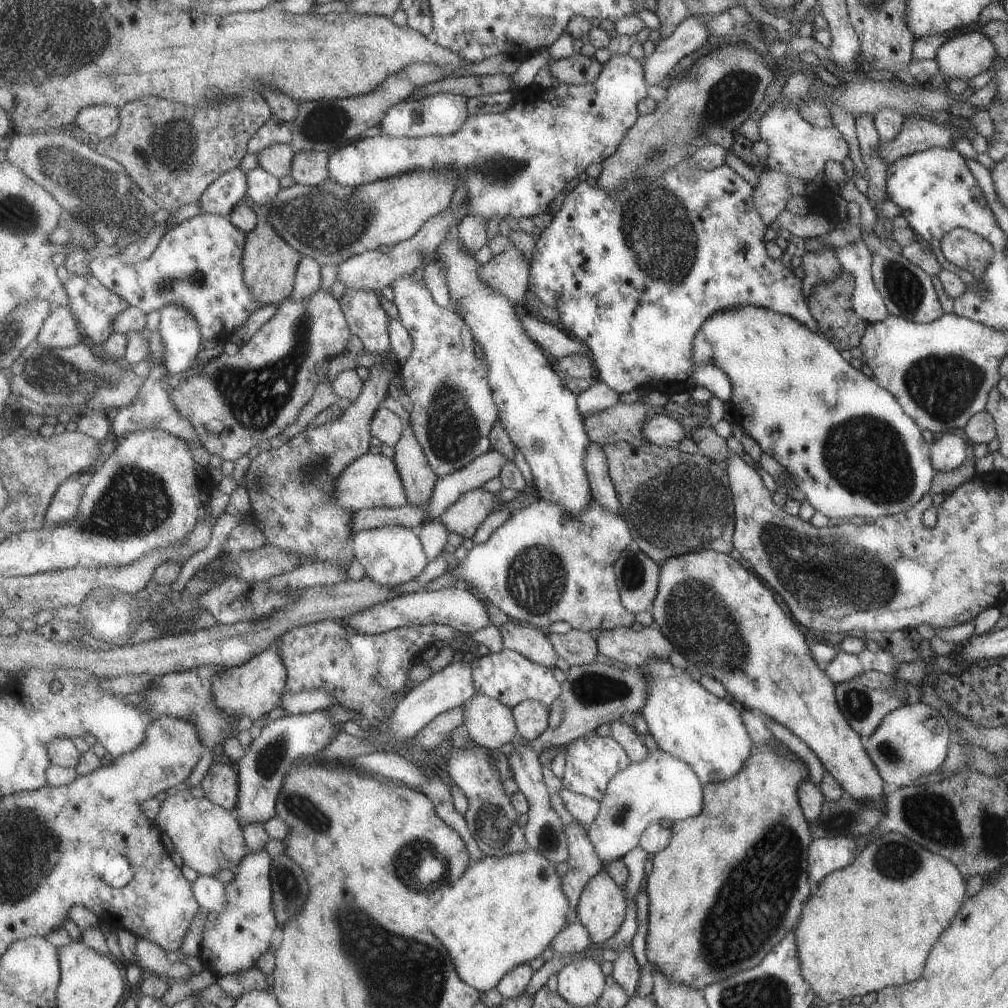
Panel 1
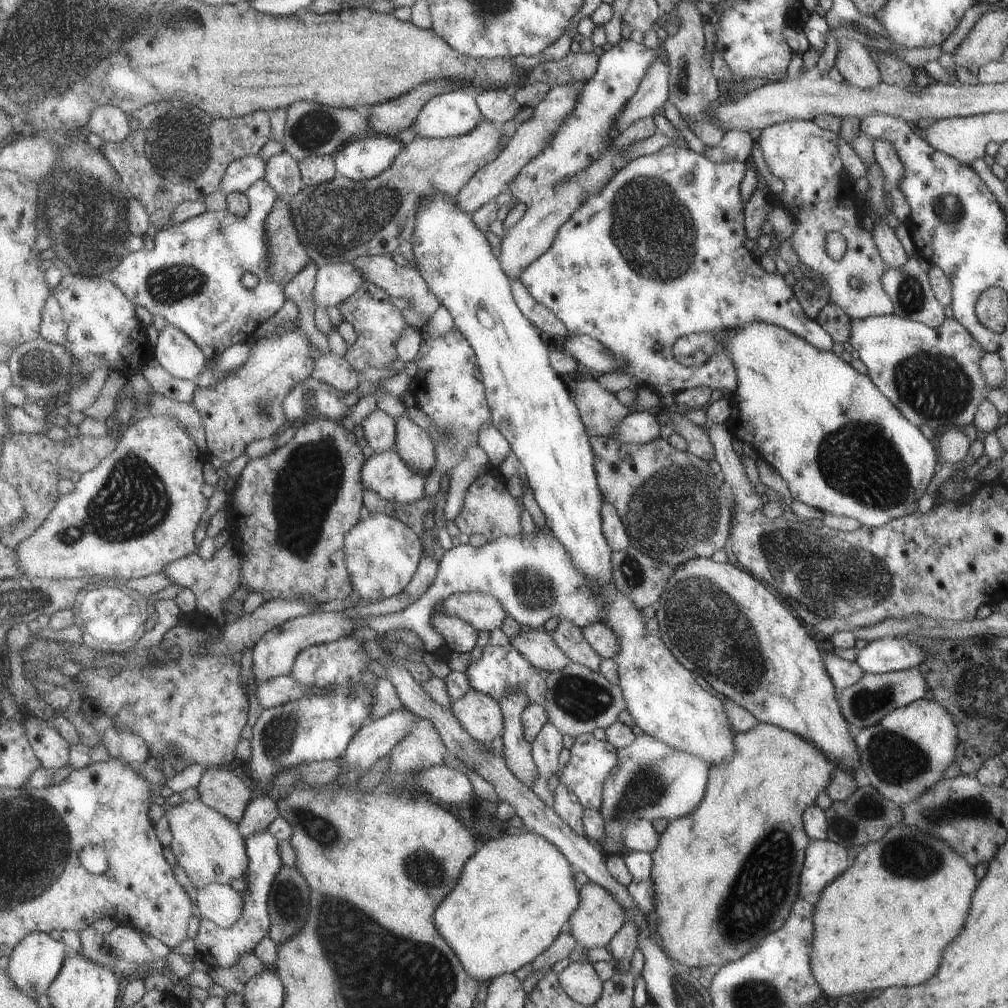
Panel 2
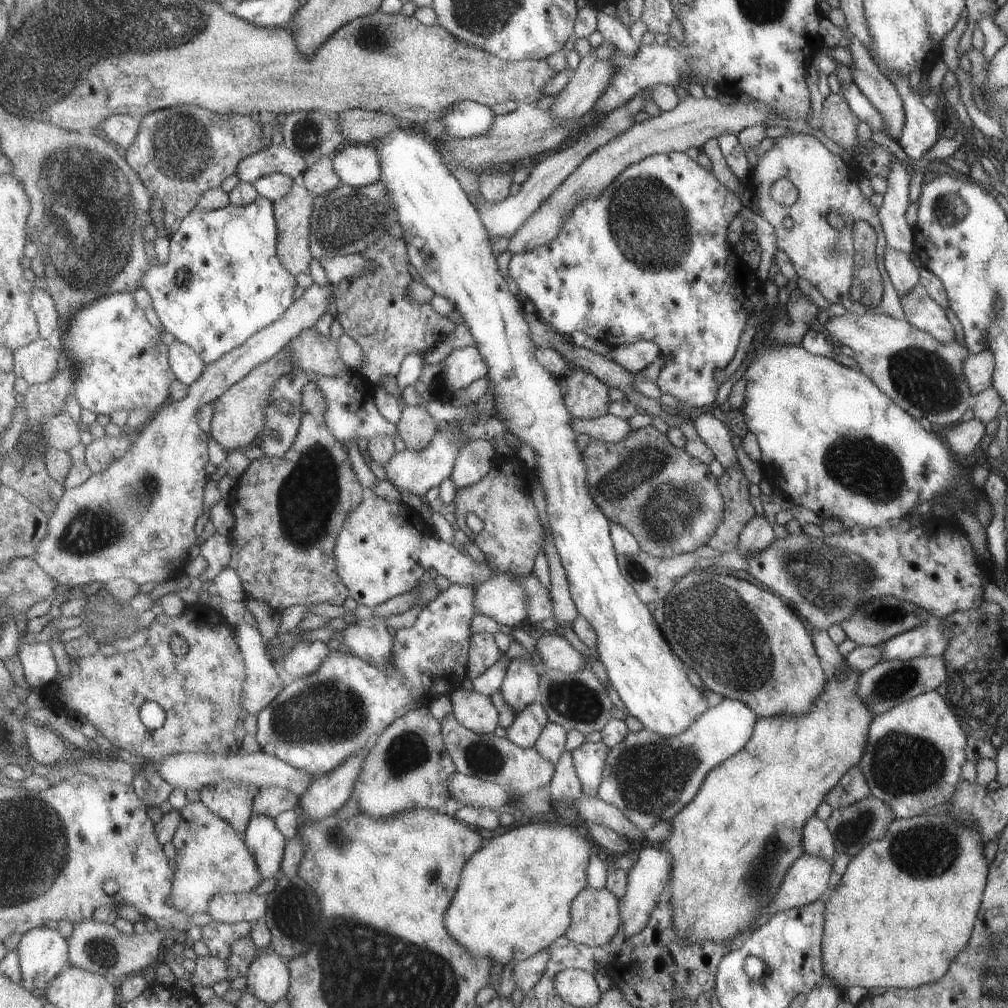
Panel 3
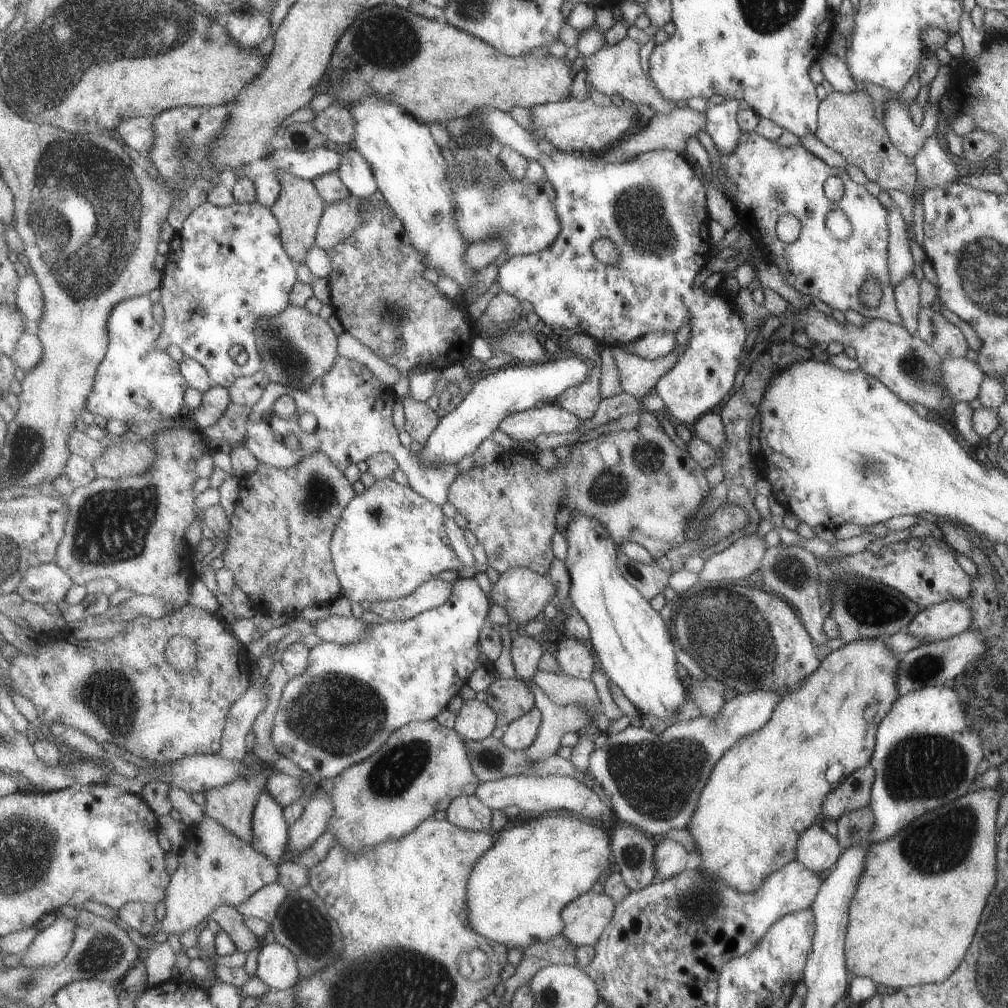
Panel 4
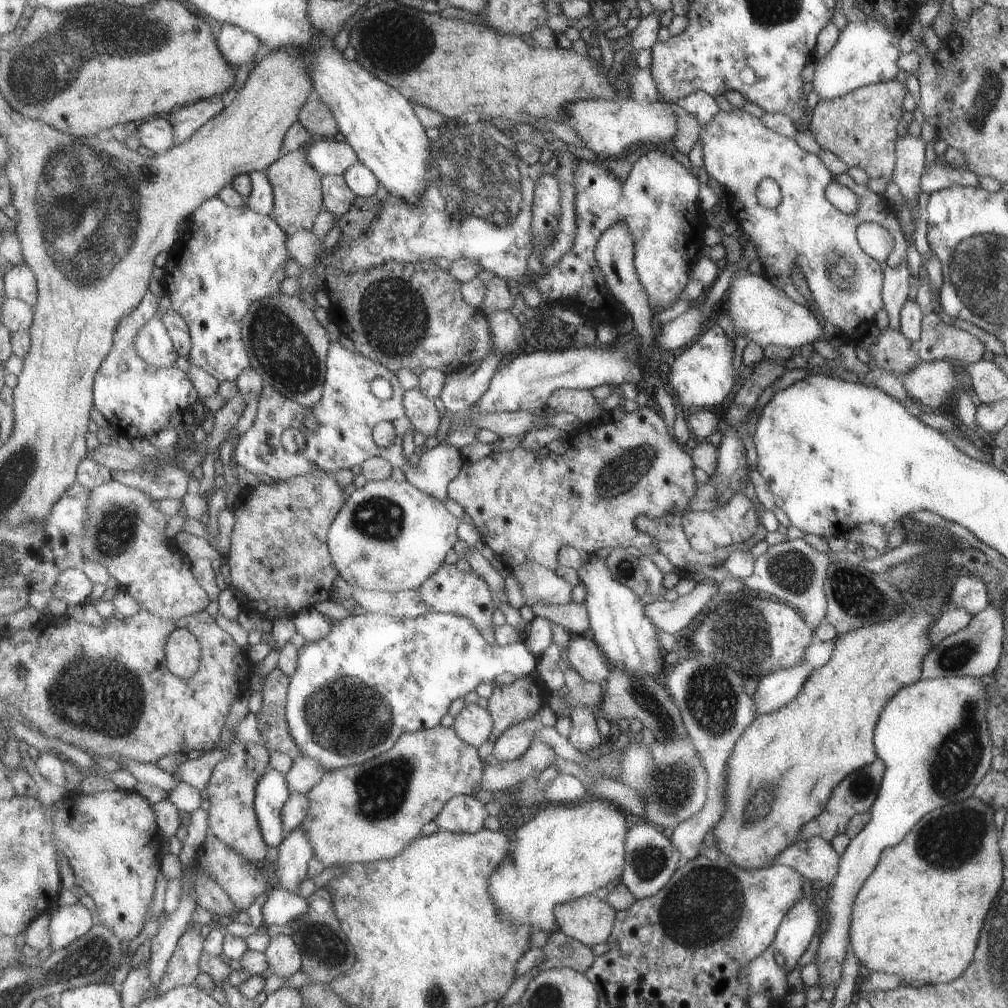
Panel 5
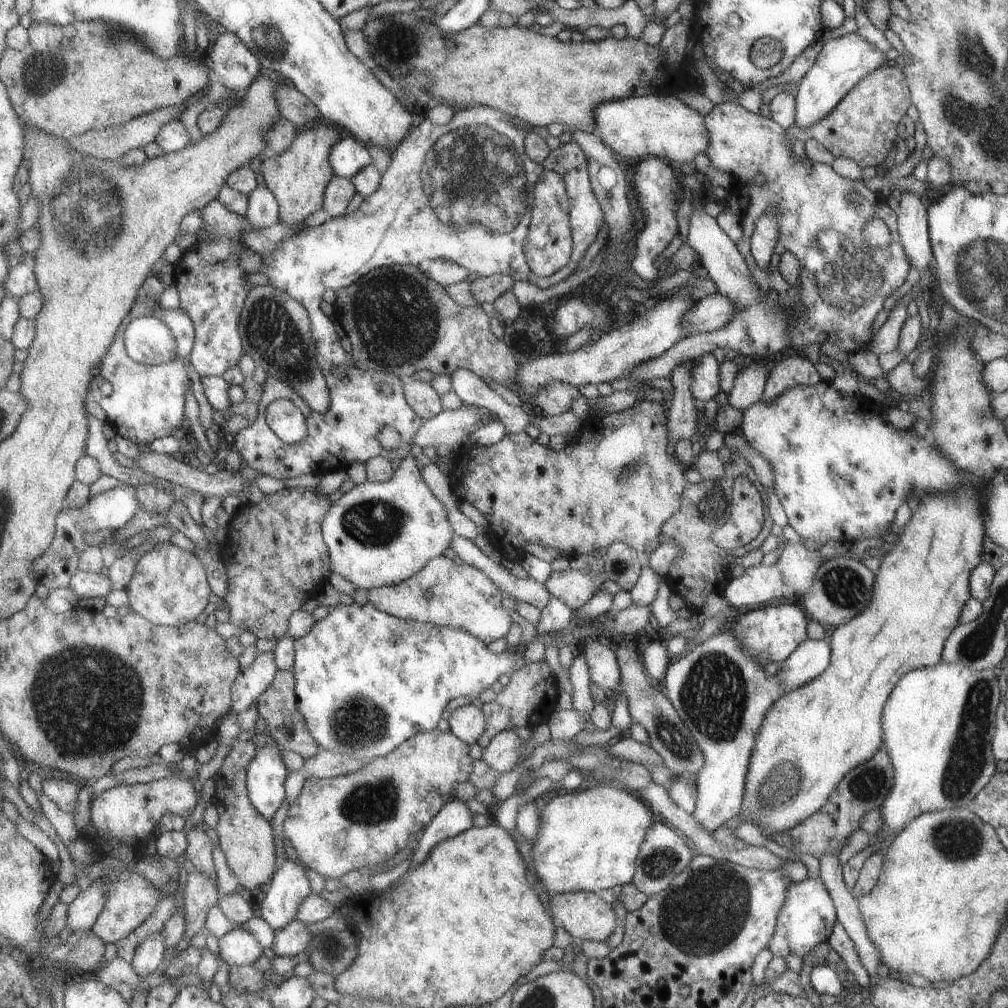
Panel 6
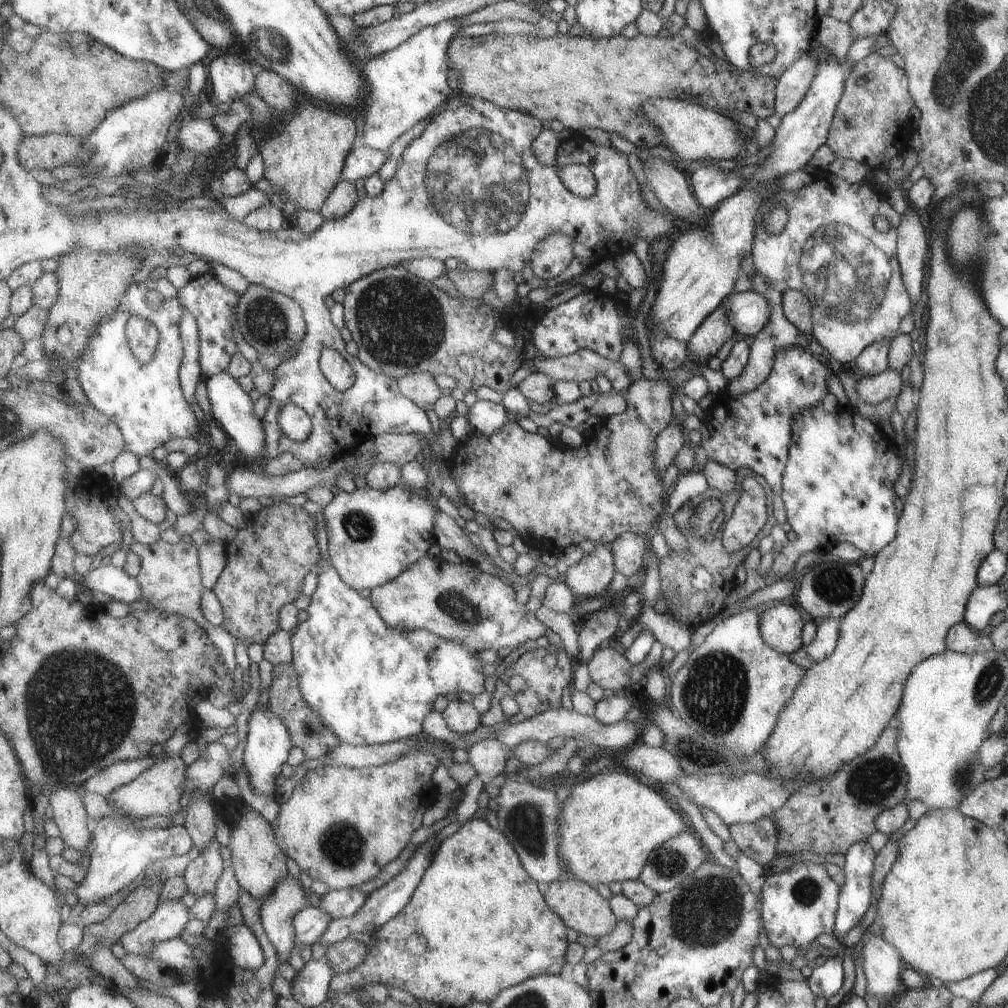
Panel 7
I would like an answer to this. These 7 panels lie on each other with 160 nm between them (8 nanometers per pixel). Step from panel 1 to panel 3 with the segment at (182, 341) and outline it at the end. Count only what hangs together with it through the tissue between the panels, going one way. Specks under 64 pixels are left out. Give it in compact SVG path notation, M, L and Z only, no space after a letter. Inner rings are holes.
M175 340L168 346L169 362L176 378L191 386L204 373L206 362L192 346Z

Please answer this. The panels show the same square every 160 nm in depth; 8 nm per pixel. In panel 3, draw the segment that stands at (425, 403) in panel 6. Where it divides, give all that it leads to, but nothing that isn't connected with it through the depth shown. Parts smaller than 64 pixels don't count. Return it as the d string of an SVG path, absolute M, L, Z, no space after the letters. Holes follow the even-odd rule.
M409 405L403 409L397 423L405 448L412 451L422 451L437 434L439 425L433 415L419 405Z

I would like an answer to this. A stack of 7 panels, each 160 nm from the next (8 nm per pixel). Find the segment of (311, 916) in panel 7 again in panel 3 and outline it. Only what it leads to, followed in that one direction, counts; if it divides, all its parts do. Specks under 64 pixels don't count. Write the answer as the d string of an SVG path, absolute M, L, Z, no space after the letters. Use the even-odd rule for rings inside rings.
M275 952L261 955L253 962L245 990L272 1006L288 995L291 981L287 960Z

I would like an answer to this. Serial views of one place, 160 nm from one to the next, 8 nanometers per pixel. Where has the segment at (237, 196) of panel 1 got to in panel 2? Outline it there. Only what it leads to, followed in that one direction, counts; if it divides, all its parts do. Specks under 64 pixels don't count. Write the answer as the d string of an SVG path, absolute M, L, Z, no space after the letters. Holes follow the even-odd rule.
M256 155L237 159L227 169L221 181L221 190L226 196L236 192L247 193L248 188L265 176L267 163L268 160L263 162Z

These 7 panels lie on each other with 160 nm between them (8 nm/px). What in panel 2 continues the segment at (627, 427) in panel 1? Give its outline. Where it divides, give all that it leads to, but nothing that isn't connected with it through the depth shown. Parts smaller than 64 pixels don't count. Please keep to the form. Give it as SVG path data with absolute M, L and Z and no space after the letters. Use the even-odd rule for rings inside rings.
M598 379L579 380L574 398L587 427L587 436L590 437L611 436L616 432L619 421L632 412L601 385Z

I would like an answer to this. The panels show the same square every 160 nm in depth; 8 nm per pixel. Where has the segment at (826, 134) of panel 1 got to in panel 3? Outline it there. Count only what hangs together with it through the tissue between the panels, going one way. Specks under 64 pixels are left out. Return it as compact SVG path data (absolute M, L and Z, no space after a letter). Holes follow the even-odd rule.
M789 130L784 136L775 139L775 143L769 150L758 157L756 168L751 168L746 186L751 196L757 200L761 218L767 220L774 228L776 235L776 248L783 250L788 256L796 276L805 278L811 286L814 286L819 294L830 304L843 306L846 312L861 315L887 315L896 319L905 319L905 314L900 305L899 292L892 285L888 270L883 266L885 246L887 240L884 231L879 224L879 210L869 204L859 192L859 186L855 182L855 172L851 174L847 166L841 162L839 155L833 155L825 146L811 134L804 134ZM780 178L787 178L797 190L797 198L790 205L780 205L769 195L769 187ZM835 211L841 217L842 229L832 229L826 216ZM788 217L792 220L792 227L786 229L781 224L781 218ZM855 220L865 220L876 232L876 267L882 277L884 291L876 306L855 304L849 298L849 286L851 286L851 270L853 270L853 252L851 252L851 224Z

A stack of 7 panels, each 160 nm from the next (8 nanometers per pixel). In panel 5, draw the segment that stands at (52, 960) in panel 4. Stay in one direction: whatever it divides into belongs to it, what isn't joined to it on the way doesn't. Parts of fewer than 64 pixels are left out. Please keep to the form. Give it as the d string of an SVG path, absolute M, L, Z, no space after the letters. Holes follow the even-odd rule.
M81 903L74 905L56 905L56 910L51 914L50 935L52 952L67 948L72 942L87 934L98 921L95 914L91 915L89 908Z

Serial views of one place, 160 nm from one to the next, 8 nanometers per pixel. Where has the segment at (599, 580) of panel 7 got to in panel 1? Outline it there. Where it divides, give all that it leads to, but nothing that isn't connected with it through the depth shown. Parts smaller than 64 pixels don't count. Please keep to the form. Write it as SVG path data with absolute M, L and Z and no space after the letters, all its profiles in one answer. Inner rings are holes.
M464 586L442 588L436 591L421 590L401 595L339 621L365 634L379 634L394 628L436 624L452 626L459 633L471 636L490 625L487 606ZM275 642L256 654L249 662L217 673L212 689L216 705L225 713L237 719L247 716L252 721L269 719L278 713L278 705L282 702L287 681L288 668L285 666L280 646Z

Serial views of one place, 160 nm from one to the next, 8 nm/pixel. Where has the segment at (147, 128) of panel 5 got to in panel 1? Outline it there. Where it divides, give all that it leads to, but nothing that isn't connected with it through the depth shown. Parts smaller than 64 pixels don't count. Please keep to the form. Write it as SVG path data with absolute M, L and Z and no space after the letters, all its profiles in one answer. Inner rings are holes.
M93 105L84 108L74 124L89 135L106 139L120 129L120 109L109 105Z

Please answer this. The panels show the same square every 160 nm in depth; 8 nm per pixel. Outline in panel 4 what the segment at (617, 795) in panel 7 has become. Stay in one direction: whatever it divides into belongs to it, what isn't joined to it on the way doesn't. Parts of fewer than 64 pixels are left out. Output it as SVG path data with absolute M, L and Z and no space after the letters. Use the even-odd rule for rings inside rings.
M547 814L546 816L541 816L541 818L529 820L525 824L519 824L519 826L503 830L497 837L497 844L493 845L493 848L489 849L473 867L472 876L468 884L468 921L470 925L485 938L490 938L499 944L508 946L509 950L521 948L522 952L535 943L555 938L565 930L566 922L563 917L565 907L572 900L584 895L587 891L591 891L597 880L599 880L599 876L611 871L609 866L609 843L609 834L601 828L597 821L576 816L575 814L571 816L551 816L551 814Z

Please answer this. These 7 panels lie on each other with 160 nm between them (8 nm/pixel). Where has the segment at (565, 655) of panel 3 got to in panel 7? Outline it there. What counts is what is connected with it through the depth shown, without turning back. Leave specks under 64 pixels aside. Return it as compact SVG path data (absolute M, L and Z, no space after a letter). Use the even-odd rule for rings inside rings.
M655 639L651 643L645 658L639 664L633 666L626 661L626 658L622 653L616 651L607 643L597 650L597 652L594 654L594 657L588 664L590 678L599 686L602 686L607 692L621 690L621 688L626 691L632 690L635 692L641 684L639 681L640 677L645 676L645 674L647 674L647 672L649 672L653 666L658 665L657 662L660 659L662 648L663 645Z

